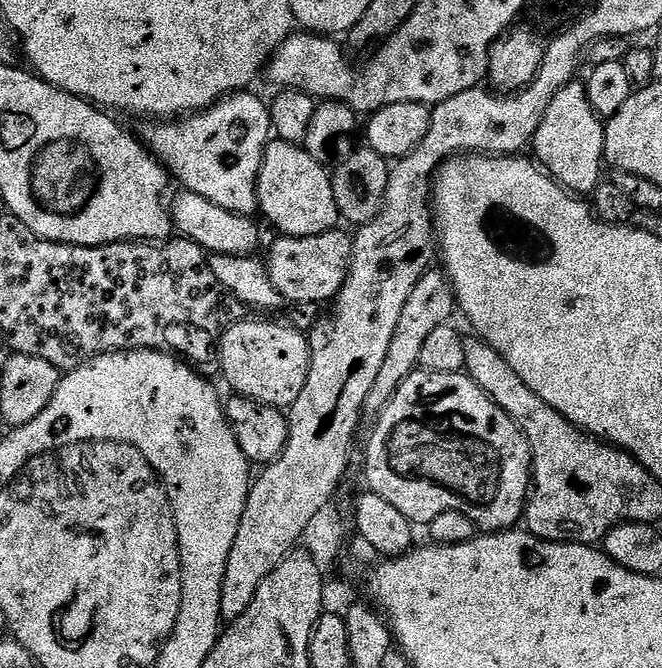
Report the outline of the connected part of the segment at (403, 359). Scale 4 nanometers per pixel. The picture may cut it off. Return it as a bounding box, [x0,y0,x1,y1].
[364,270,457,414]

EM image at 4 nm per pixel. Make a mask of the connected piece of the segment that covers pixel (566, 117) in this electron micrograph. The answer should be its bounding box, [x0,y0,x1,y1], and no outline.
[531,82,606,194]

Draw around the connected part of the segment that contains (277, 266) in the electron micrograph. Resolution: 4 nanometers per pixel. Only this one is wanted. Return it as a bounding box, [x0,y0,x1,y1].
[266,231,353,305]

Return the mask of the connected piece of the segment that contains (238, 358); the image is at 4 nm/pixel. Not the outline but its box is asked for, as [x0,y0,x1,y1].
[218,318,312,410]

